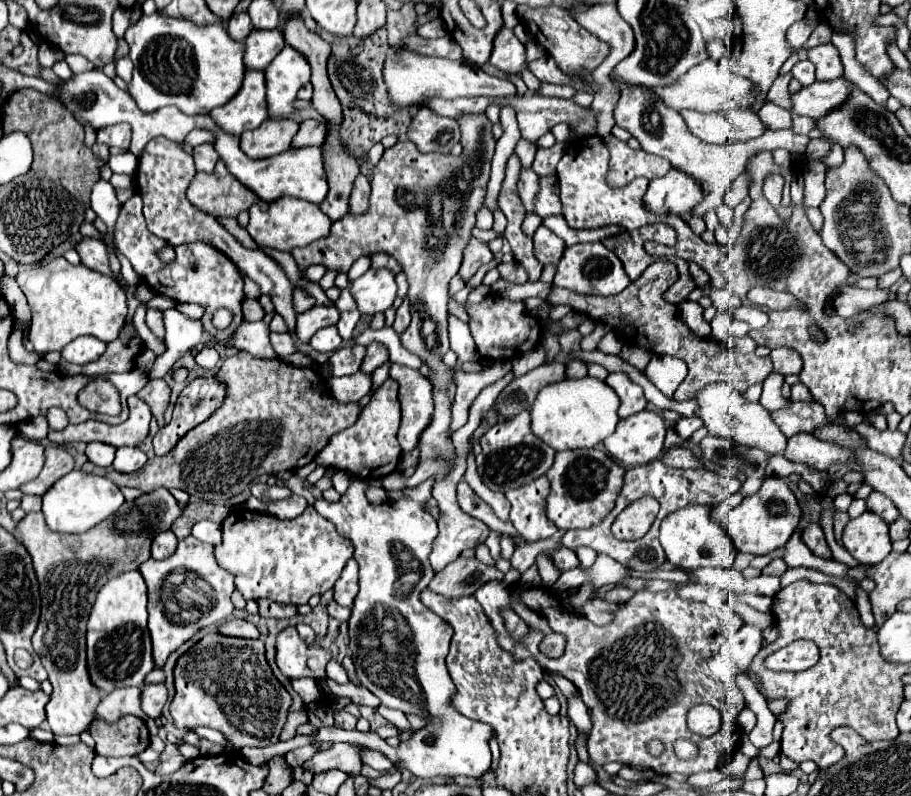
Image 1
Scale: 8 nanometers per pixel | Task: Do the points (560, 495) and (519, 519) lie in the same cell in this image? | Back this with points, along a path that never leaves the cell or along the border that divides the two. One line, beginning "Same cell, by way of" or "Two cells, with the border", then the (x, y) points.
Two cells, with the border (547, 475), (547, 478), (550, 480), (550, 494), (546, 499), (546, 515), (557, 526), (559, 532)

